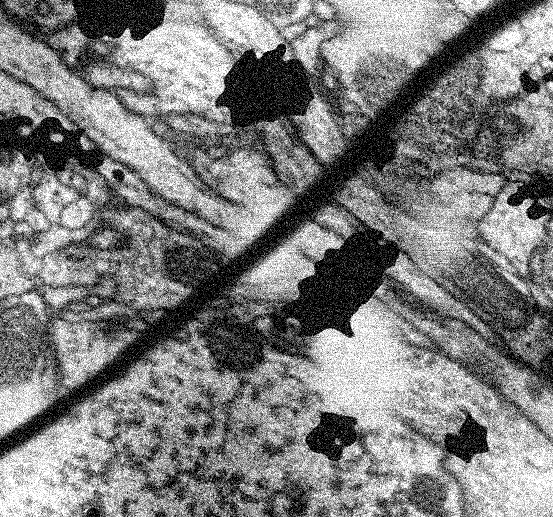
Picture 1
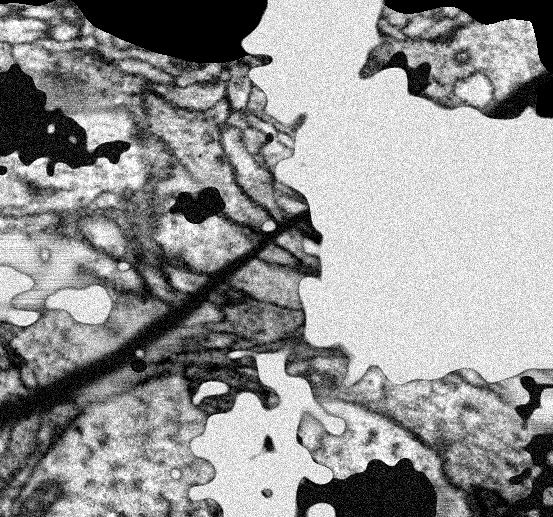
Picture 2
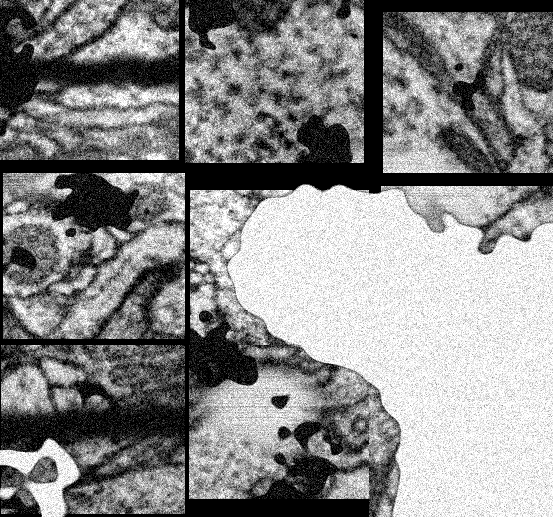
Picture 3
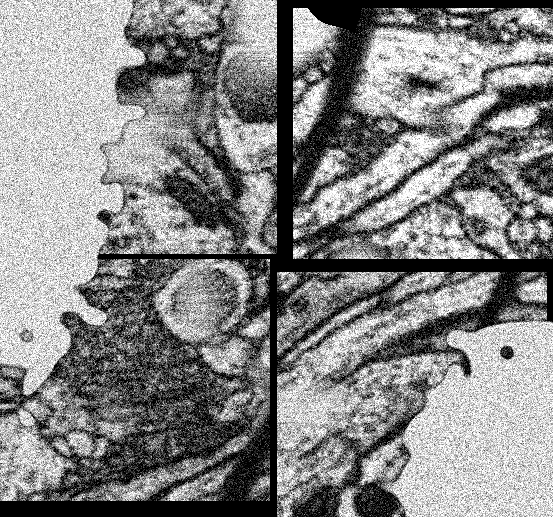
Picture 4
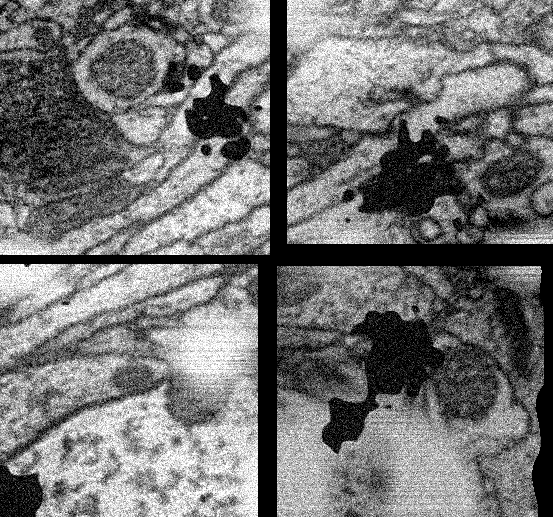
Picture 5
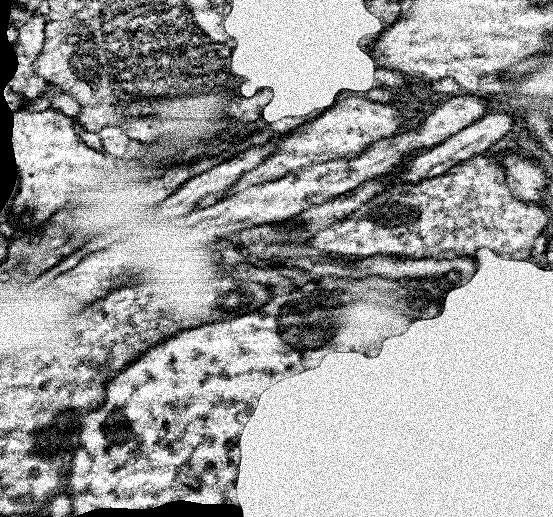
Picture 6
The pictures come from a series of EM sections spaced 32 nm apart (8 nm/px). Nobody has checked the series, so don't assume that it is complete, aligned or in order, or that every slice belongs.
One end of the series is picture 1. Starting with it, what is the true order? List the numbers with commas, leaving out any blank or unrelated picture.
1, 3, 5, 4, 6, 2

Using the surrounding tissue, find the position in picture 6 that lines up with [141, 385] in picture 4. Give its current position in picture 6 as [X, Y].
[171, 82]

